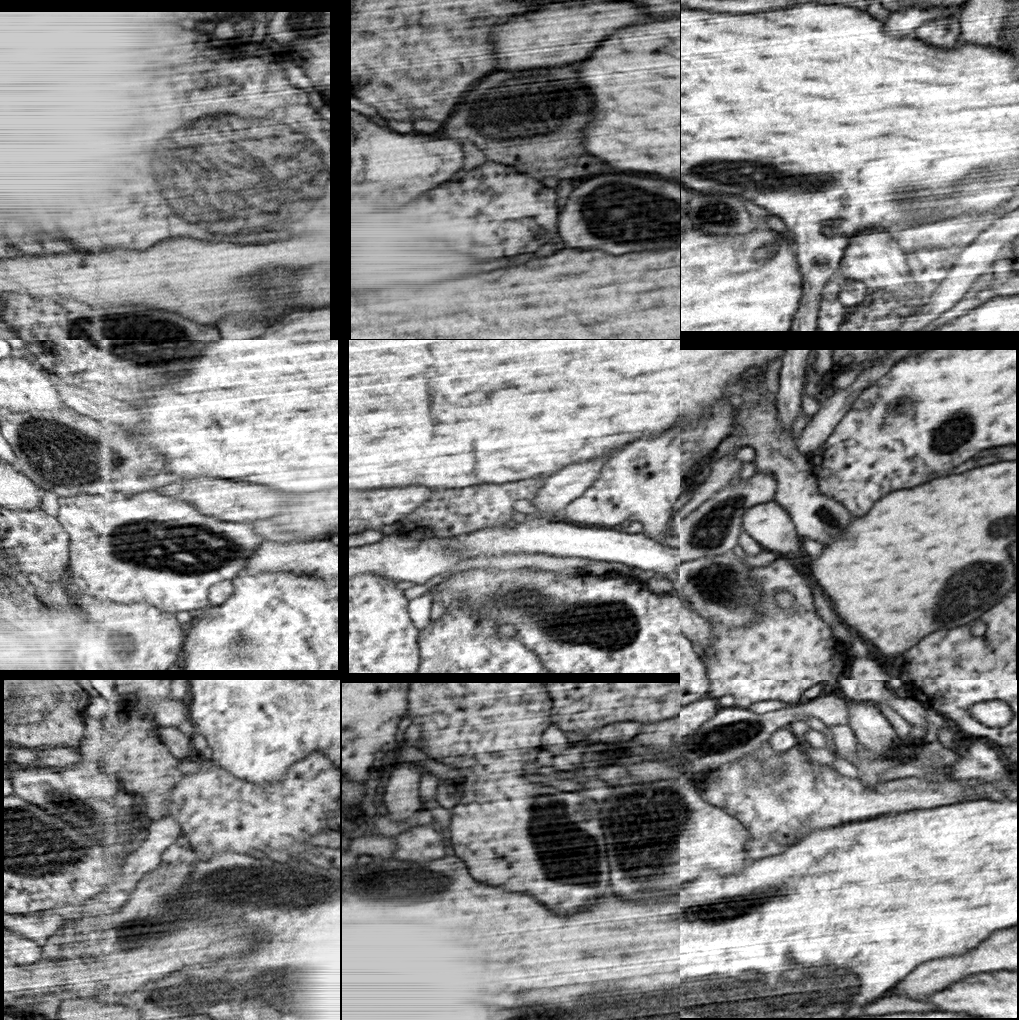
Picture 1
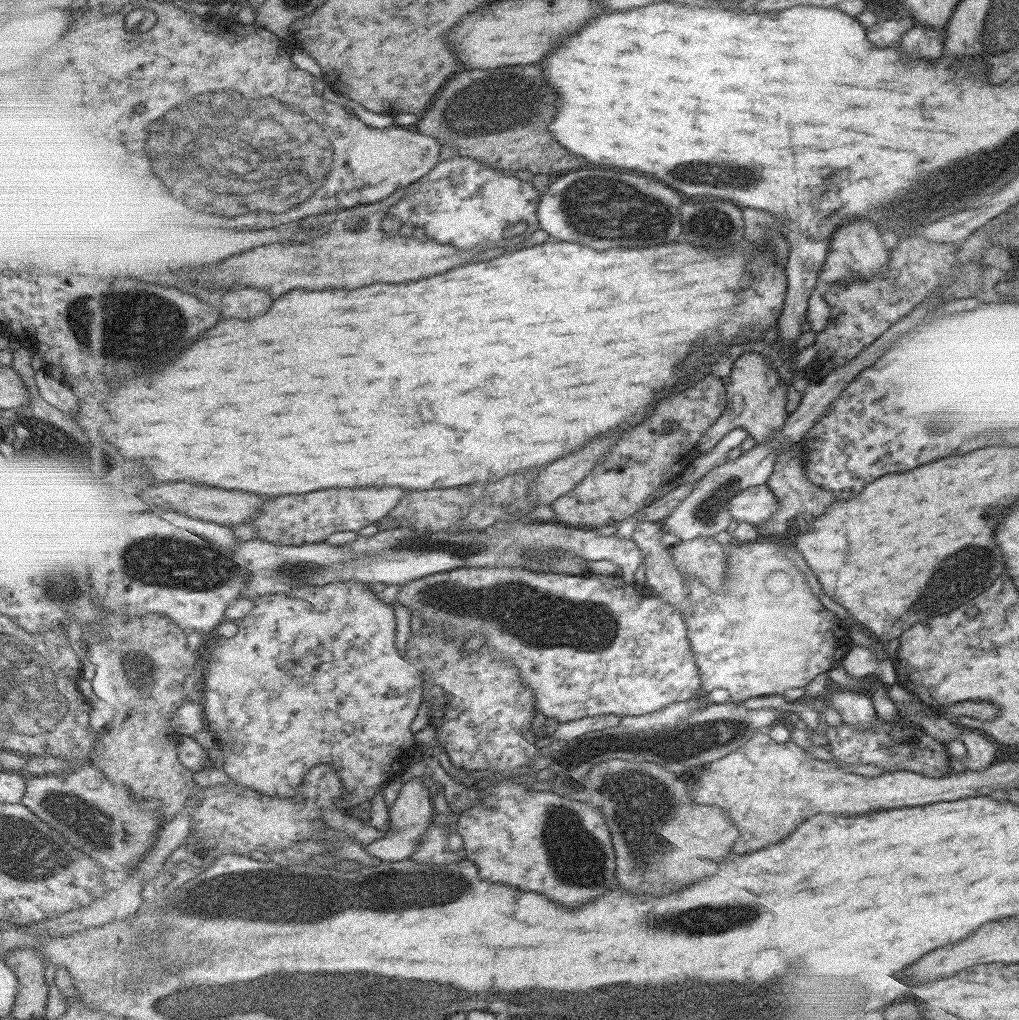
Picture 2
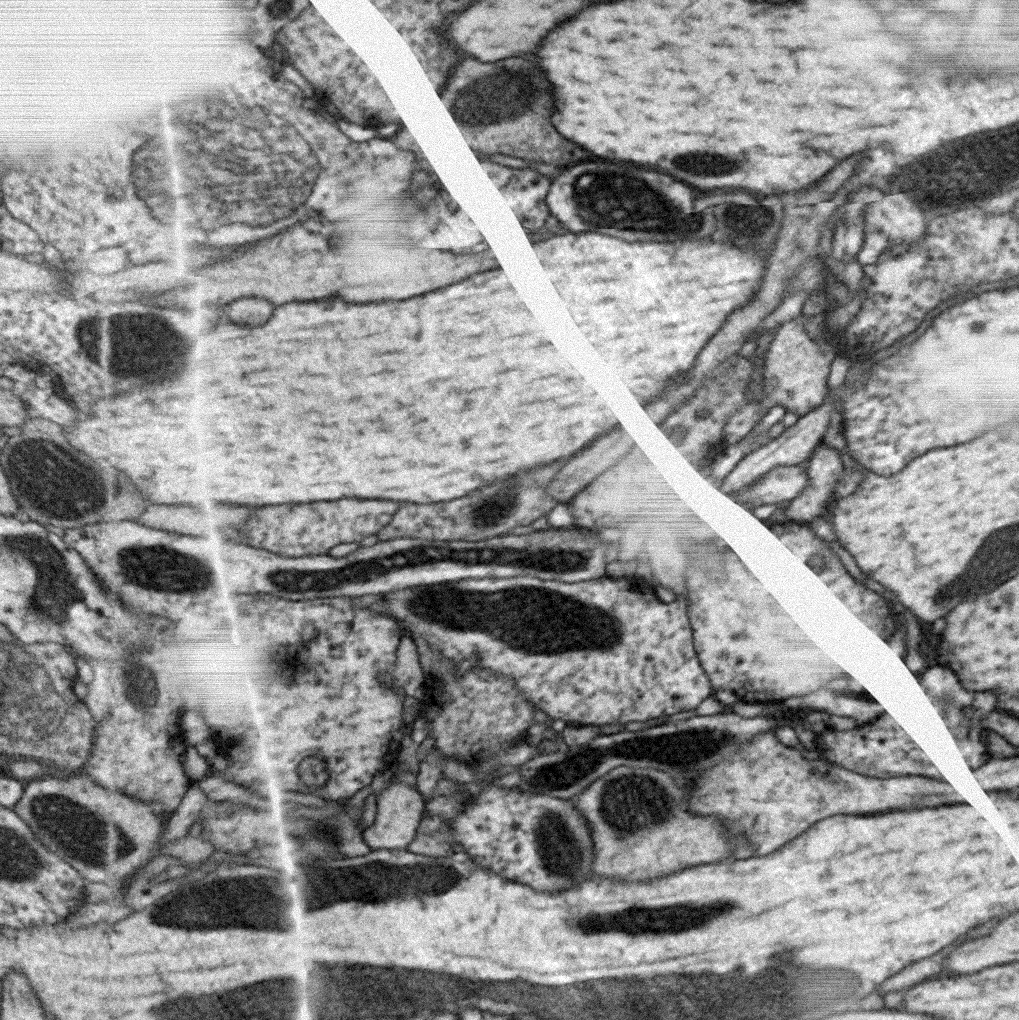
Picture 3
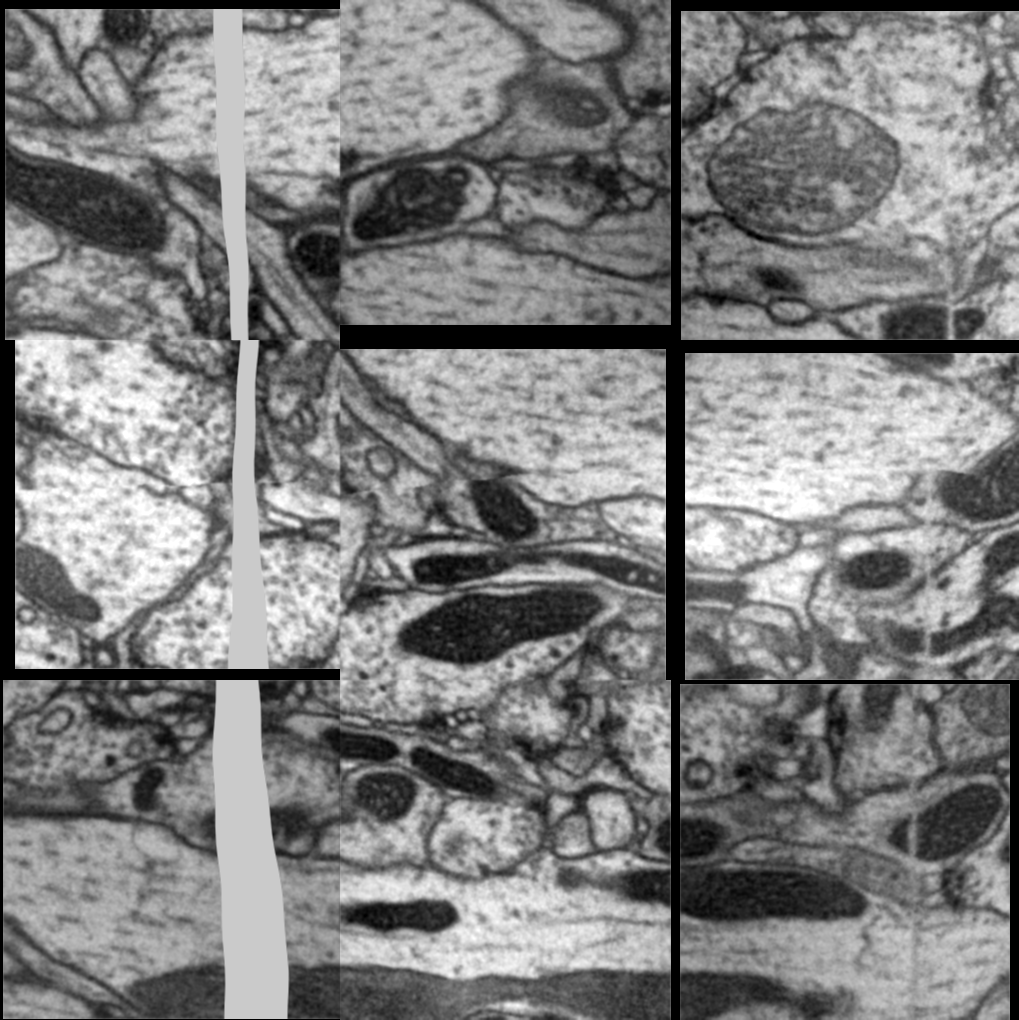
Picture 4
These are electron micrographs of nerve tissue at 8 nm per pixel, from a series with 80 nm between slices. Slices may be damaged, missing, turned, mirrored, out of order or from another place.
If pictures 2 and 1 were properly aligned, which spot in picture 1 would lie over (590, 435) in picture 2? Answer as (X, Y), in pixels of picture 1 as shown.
(609, 434)

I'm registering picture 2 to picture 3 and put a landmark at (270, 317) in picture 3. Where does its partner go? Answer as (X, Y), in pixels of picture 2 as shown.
(271, 303)

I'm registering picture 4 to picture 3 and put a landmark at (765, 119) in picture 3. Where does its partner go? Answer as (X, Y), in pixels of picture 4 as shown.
(289, 145)

